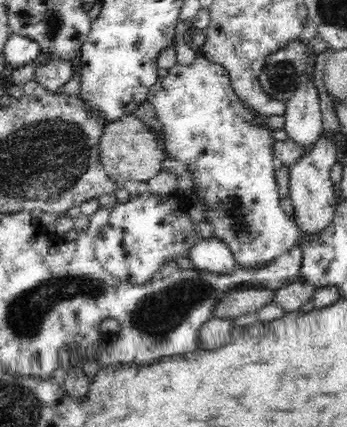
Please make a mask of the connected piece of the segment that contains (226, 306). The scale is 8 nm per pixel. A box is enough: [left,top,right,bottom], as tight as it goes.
[213,288,275,319]

